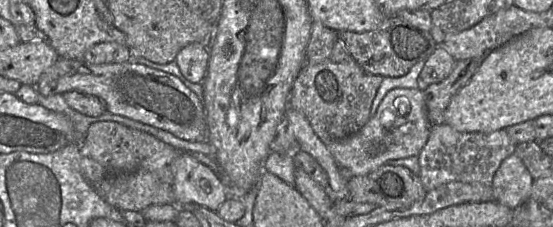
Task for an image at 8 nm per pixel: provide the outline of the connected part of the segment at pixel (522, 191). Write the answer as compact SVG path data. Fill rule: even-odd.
M513 153L496 171L492 188L494 201L516 209L530 201L533 178L522 160Z

